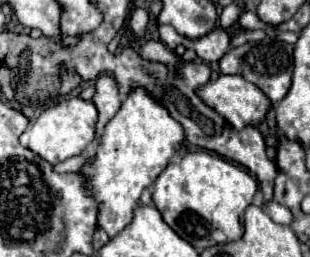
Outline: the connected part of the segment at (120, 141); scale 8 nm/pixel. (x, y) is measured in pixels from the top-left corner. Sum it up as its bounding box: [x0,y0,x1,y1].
[82,87,184,237]

